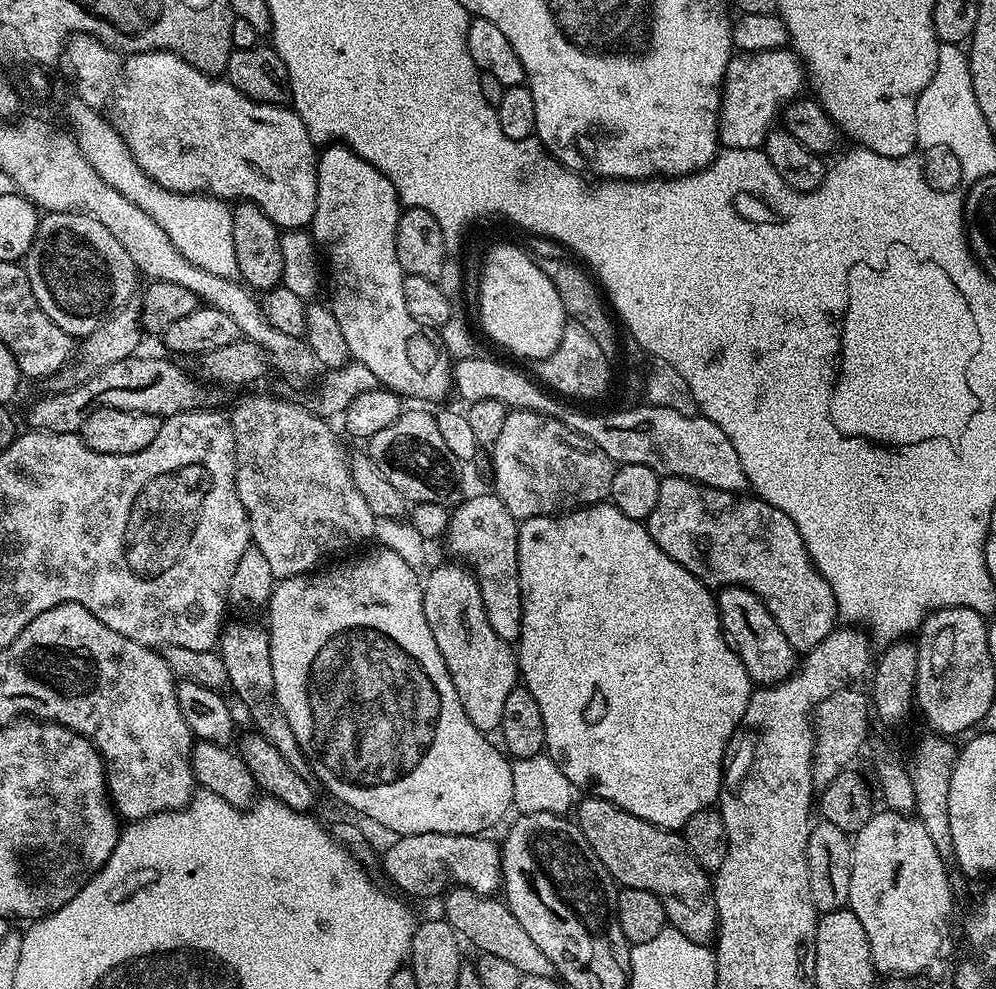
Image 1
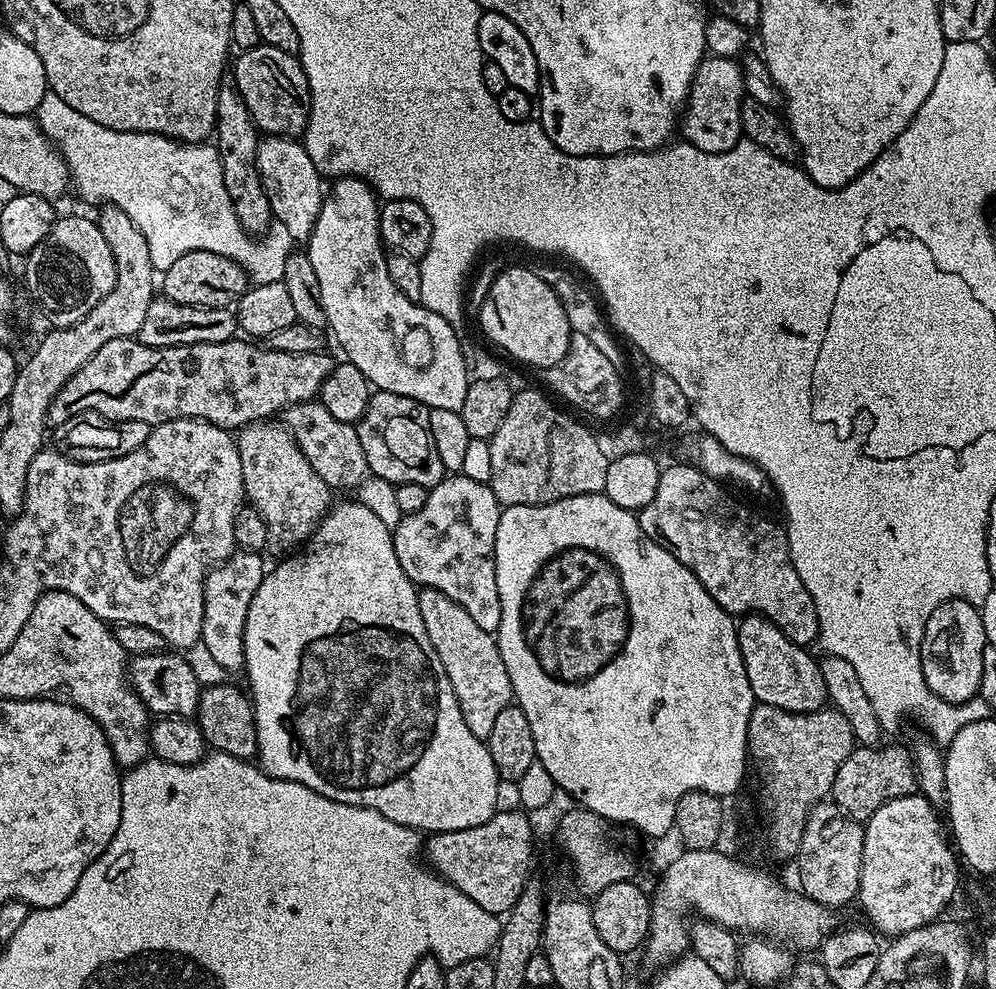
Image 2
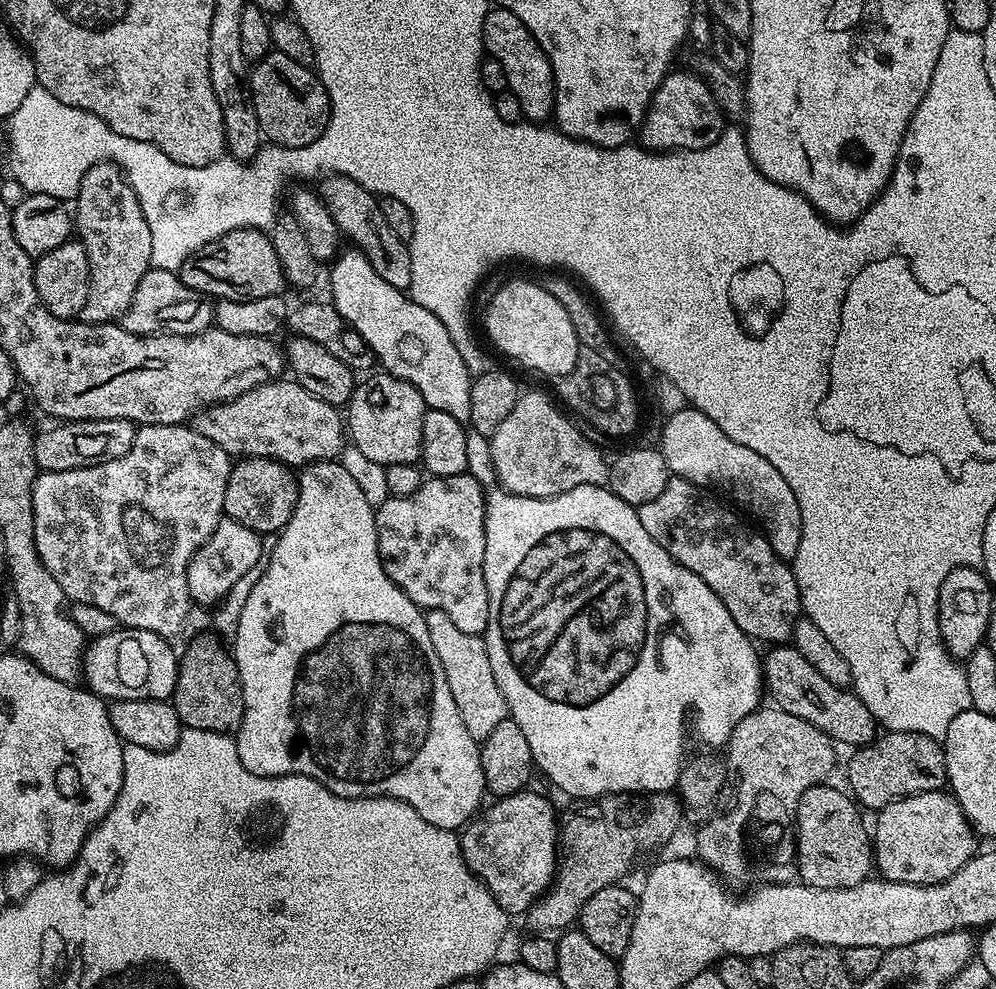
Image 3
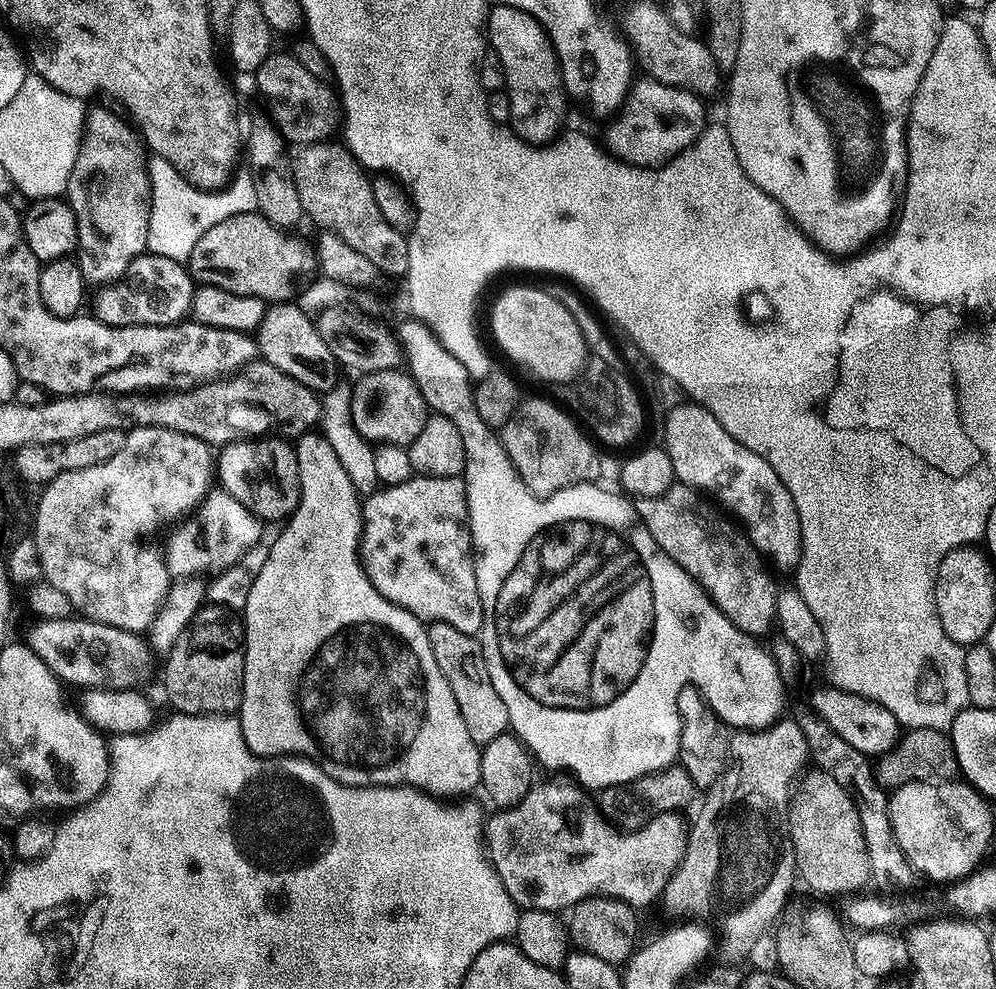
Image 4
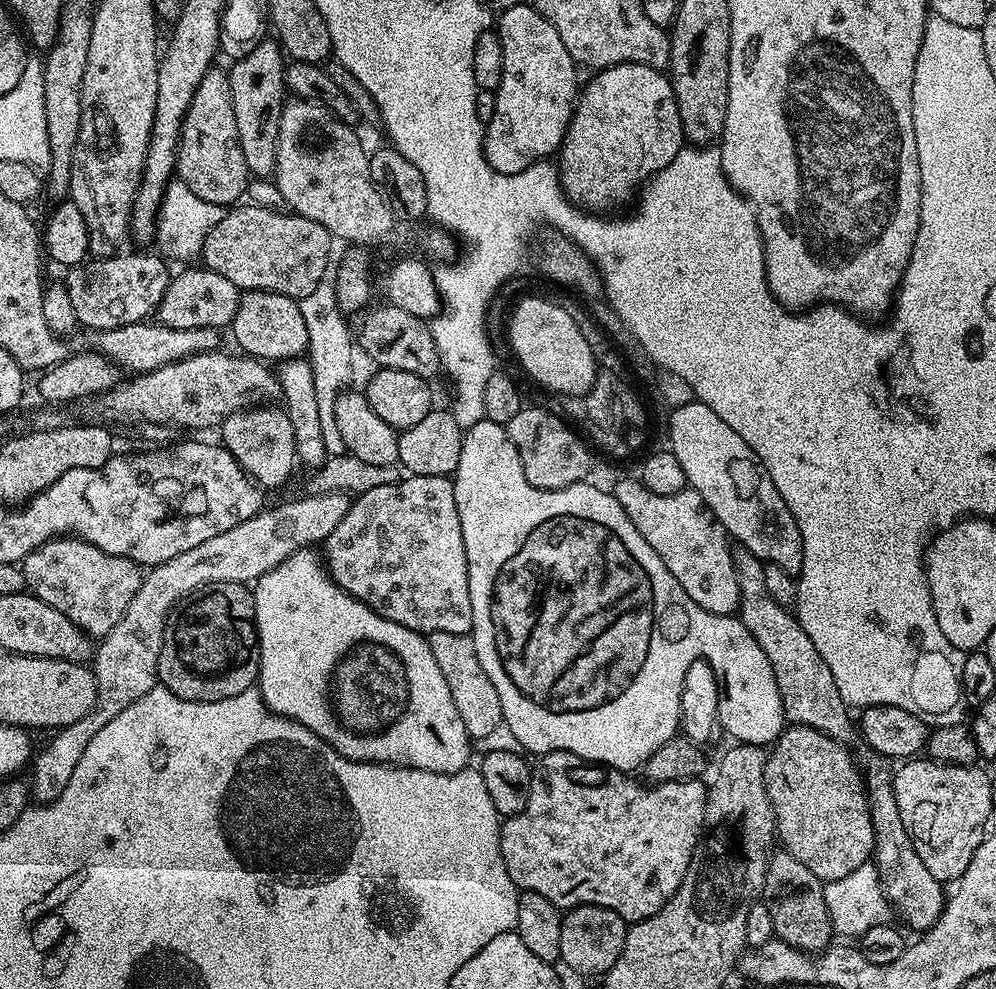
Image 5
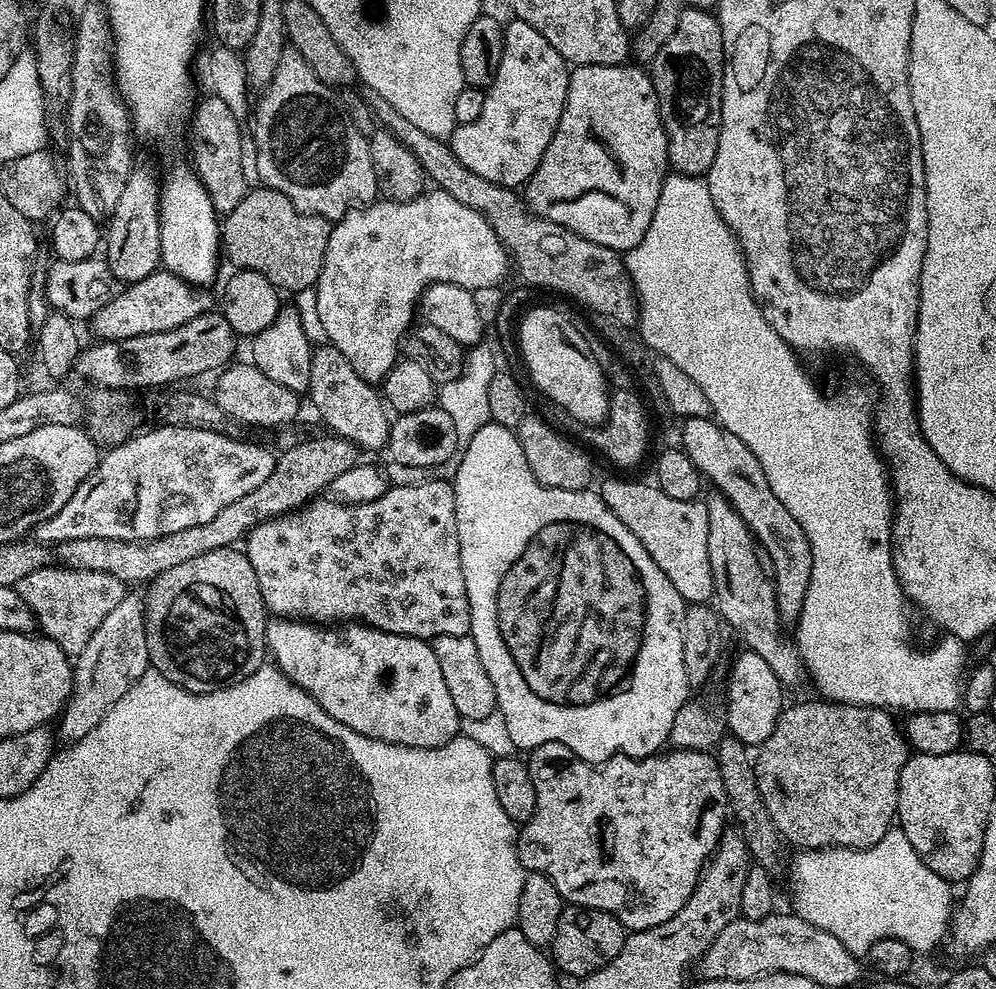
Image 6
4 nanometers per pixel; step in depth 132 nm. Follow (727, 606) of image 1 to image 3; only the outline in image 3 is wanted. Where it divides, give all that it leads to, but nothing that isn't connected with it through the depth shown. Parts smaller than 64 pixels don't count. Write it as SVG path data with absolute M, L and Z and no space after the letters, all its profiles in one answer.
M772 646L767 649L762 660L764 682L767 691L776 695L775 703L785 708L790 714L808 720L818 730L822 730L837 745L854 744L863 746L871 744L878 736L878 725L874 714L857 698L855 691L834 686L834 682L826 682L802 654L791 646Z

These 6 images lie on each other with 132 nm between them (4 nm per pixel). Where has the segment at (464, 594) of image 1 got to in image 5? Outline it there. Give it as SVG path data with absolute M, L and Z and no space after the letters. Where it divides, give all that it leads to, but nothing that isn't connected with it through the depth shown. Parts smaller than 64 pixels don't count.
M429 632L426 639L434 662L438 662L438 670L442 670L442 678L446 678L446 686L450 686L450 698L454 698L454 707L462 717L462 726L466 726L469 737L482 737L503 724L498 690L494 690L494 682L490 682L486 670L482 670L482 662L478 662L478 650L474 650L471 635Z

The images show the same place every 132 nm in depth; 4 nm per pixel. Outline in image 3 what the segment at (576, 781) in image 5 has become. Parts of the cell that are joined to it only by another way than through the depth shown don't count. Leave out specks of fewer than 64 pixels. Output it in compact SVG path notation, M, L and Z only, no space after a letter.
M533 790L516 792L513 796L501 796L495 802L483 809L484 821L477 832L465 831L462 836L462 851L468 867L483 880L484 885L492 892L492 897L498 902L503 912L509 914L527 913L528 909L547 893L556 878L558 867L558 816L552 809L552 804L544 796L539 796Z

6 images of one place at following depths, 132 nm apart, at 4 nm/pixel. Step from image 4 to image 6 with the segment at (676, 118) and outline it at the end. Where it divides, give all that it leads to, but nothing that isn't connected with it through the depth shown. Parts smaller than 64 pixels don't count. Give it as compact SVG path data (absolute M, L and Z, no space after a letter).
M581 64L571 69L568 78L568 93L566 94L566 106L562 110L562 118L558 122L558 130L554 130L554 138L550 138L550 146L546 146L546 154L542 154L542 162L538 170L528 179L526 185L526 204L535 215L542 216L546 220L553 220L561 224L563 228L569 228L574 234L586 238L590 242L598 242L607 248L613 248L615 252L627 254L650 230L650 222L654 218L654 210L658 206L660 191L664 185L664 178L669 171L668 143L666 142L666 130L662 126L662 118L658 110L658 98L654 94L652 77L643 67L624 64Z

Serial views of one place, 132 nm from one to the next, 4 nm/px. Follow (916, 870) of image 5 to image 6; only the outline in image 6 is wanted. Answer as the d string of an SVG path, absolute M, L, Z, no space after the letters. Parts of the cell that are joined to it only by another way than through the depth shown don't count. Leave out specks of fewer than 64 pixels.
M712 490L704 500L706 514L708 515L708 553L710 554L710 566L712 577L716 583L714 589L714 607L723 623L734 628L744 639L743 647L749 652L758 654L758 658L766 658L766 666L774 670L774 674L780 680L785 689L791 690L795 684L806 680L806 669L804 660L800 657L800 649L796 647L791 639L784 637L782 621L778 614L776 602L776 586L772 578L766 577L765 572L758 566L755 548L758 545L751 530L742 522L738 510L728 501L727 496L719 490Z

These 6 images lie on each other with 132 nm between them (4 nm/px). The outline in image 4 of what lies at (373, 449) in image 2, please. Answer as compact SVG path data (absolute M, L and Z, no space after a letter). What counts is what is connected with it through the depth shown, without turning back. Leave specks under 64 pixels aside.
M391 368L363 373L357 380L360 381L353 383L351 389L353 422L358 434L376 446L406 446L414 442L422 426L426 426L430 409L411 375L407 371Z

